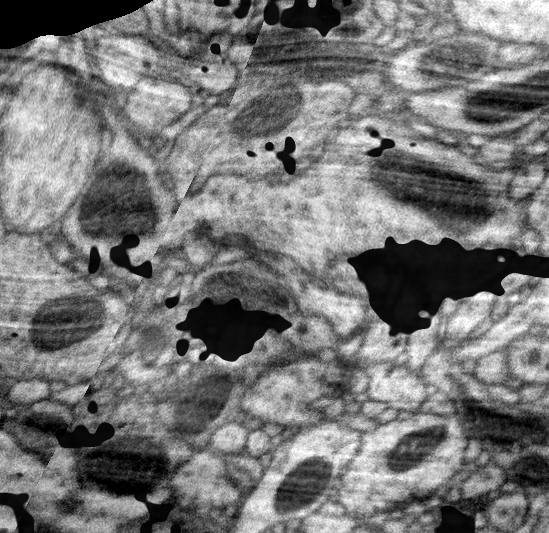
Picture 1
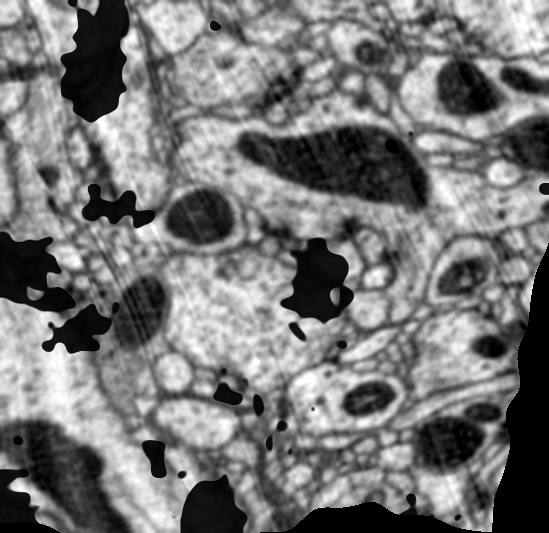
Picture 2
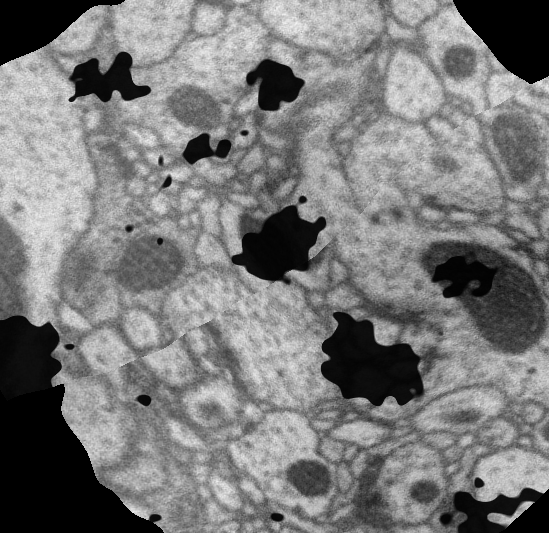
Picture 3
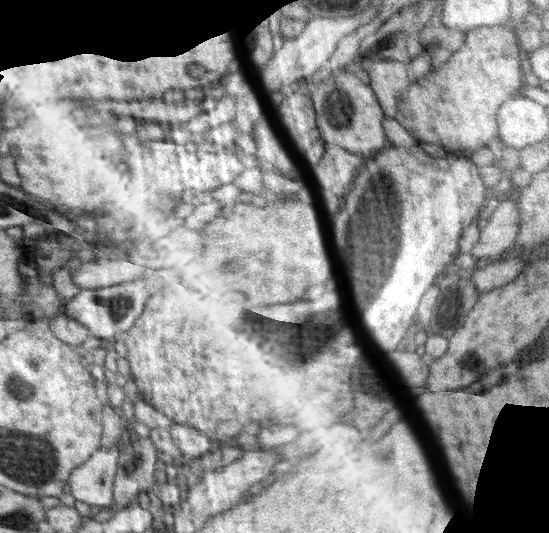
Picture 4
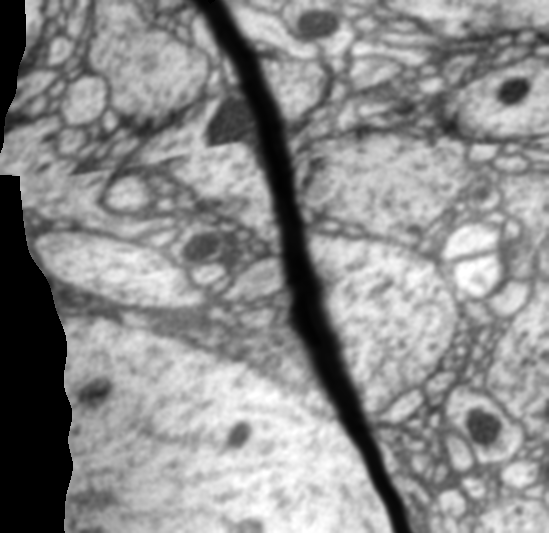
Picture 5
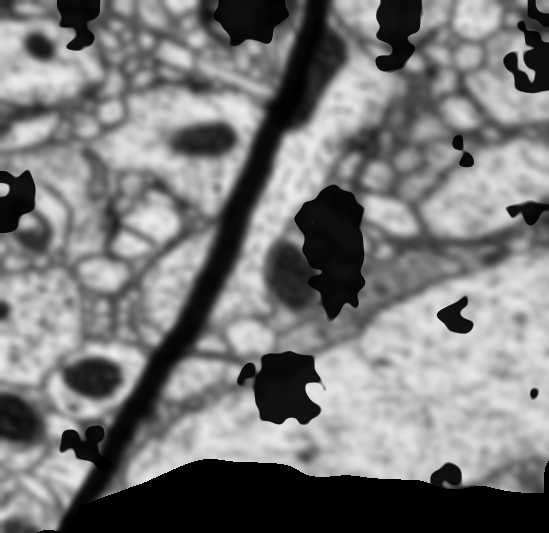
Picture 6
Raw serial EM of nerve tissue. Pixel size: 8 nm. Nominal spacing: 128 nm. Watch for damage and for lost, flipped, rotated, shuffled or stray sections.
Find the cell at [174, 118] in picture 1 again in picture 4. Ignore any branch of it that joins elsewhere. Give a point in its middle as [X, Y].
[334, 174]

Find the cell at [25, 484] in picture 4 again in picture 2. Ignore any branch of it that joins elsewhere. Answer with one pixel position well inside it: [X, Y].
[460, 351]

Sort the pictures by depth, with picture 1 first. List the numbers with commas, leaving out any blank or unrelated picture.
1, 3, 2, 6, 5, 4

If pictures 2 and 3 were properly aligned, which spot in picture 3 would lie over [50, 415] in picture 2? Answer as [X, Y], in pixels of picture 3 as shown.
[38, 249]

